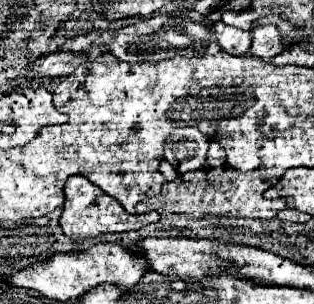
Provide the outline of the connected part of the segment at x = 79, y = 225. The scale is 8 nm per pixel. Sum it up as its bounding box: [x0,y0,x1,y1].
[60,175,160,239]

